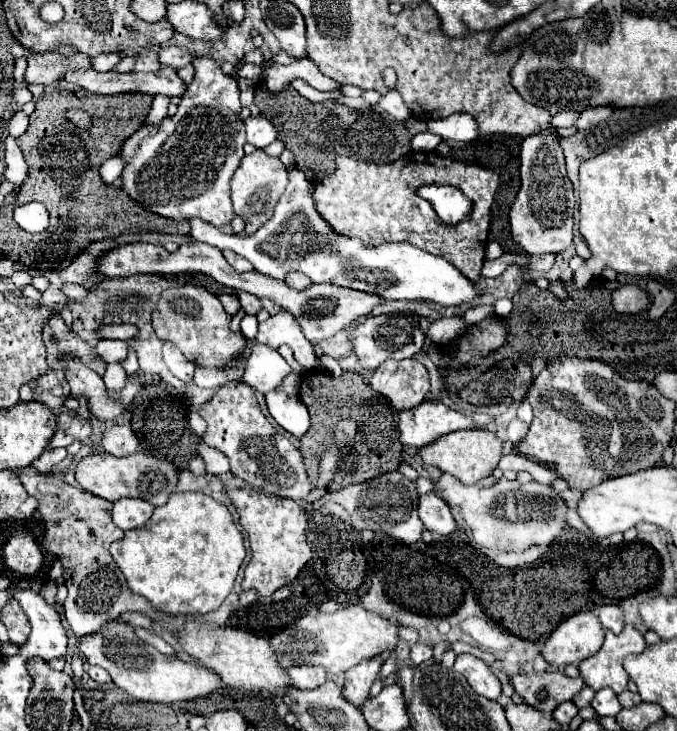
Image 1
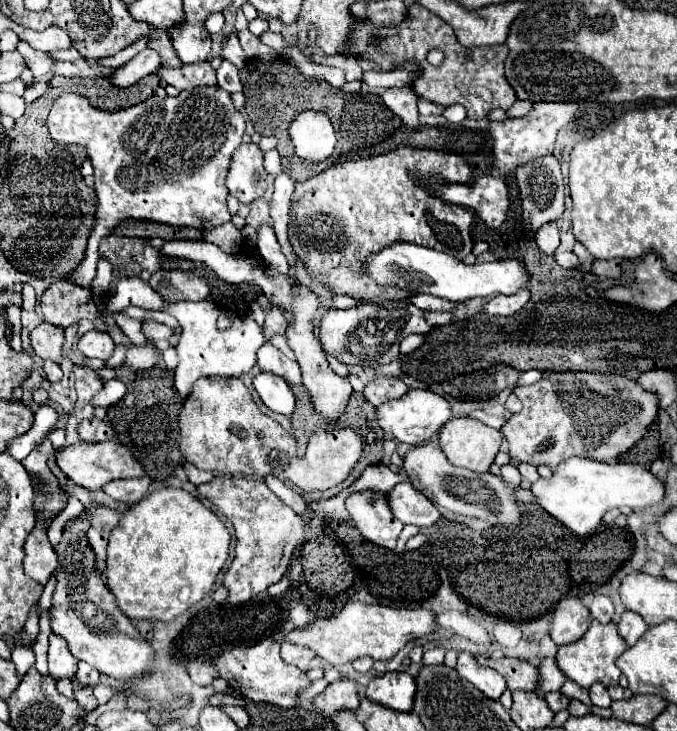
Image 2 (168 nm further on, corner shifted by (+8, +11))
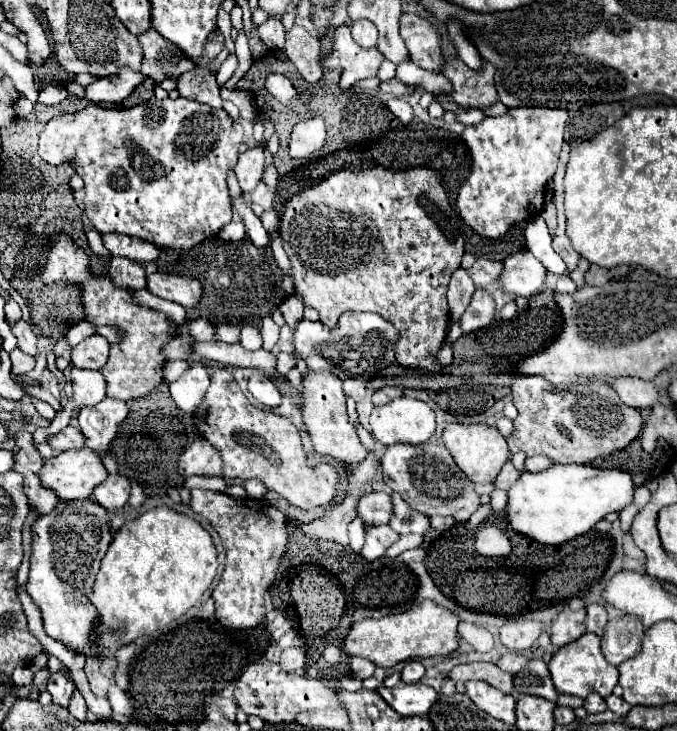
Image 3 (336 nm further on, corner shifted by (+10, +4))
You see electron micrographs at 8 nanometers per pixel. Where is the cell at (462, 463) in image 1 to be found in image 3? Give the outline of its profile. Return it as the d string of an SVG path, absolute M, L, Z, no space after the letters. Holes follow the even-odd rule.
M448 423L442 433L442 441L450 455L454 457L456 465L474 481L474 483L492 483L500 473L502 465L506 463L510 451L506 439L498 433L496 427L488 425L468 425L468 423Z

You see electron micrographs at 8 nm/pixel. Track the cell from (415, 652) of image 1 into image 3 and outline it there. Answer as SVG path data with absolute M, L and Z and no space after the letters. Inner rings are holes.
M408 661L402 669L402 681L404 683L418 683L424 677L424 665L420 661Z

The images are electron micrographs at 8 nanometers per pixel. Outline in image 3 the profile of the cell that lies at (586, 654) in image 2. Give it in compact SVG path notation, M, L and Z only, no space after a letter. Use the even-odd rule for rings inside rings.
M584 633L580 639L560 647L554 653L554 657L550 659L548 669L552 673L552 681L558 689L558 693L578 695L582 699L590 693L608 697L608 695L612 695L612 689L618 685L618 669L614 665L606 663L606 657L600 651L600 637L594 633Z

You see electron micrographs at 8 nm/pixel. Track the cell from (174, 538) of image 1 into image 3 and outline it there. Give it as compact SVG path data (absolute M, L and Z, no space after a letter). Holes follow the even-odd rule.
M166 505L144 511L114 535L94 581L92 603L100 611L100 649L114 653L120 645L152 635L200 603L218 571L212 535L192 517Z

